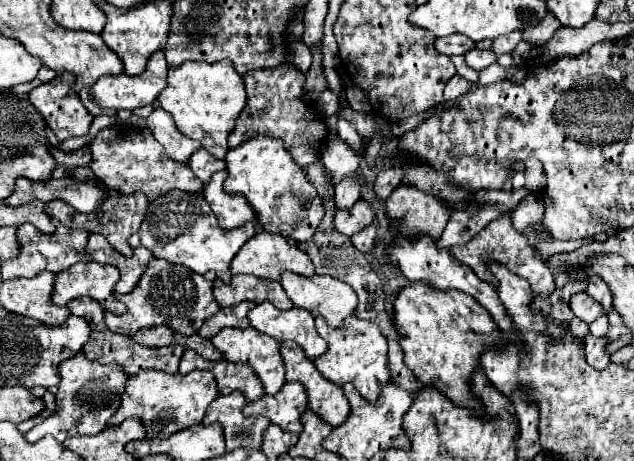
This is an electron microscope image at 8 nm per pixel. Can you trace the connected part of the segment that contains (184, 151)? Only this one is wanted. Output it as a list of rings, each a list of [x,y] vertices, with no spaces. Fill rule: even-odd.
[[[155,108],[155,112],[147,118],[147,128],[153,132],[153,136],[163,144],[167,156],[175,162],[181,162],[181,164],[187,164],[191,154],[197,152],[201,148],[201,144],[197,140],[191,140],[187,136],[183,136],[173,120],[171,120],[171,114],[163,112],[163,108]]]

